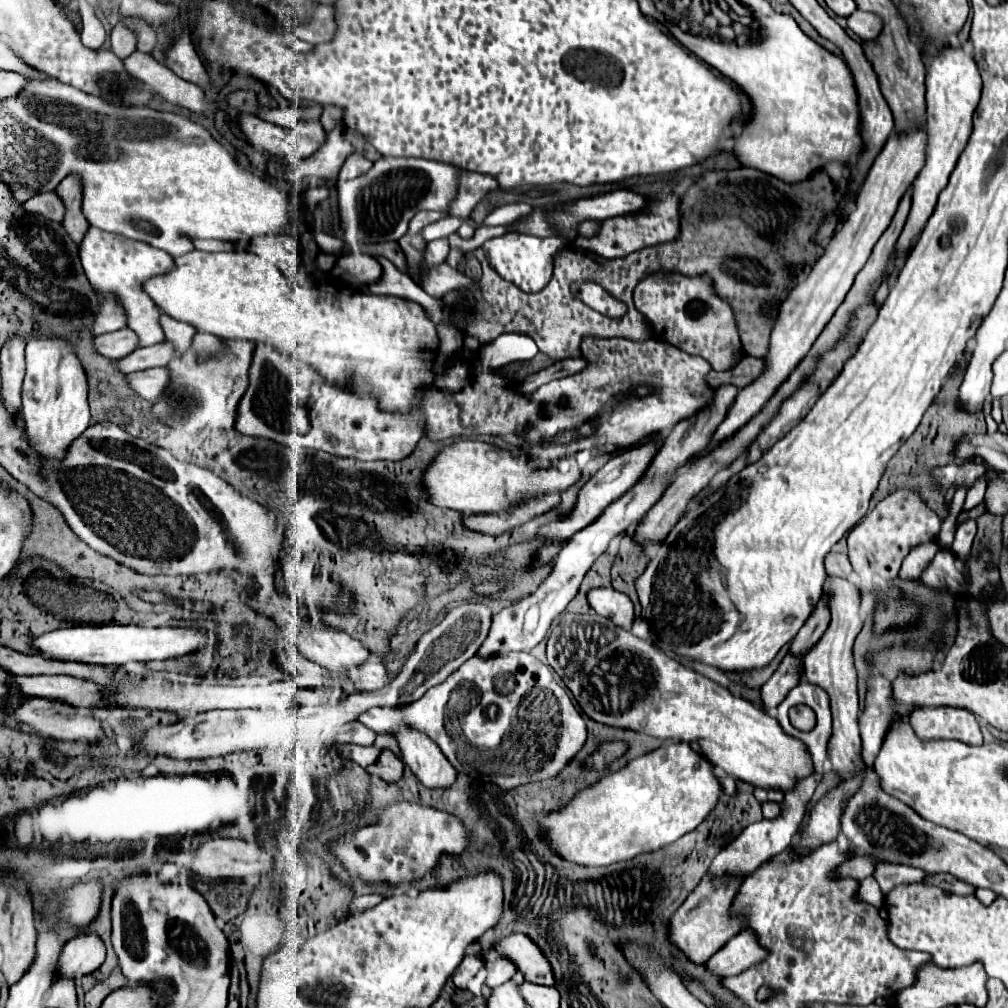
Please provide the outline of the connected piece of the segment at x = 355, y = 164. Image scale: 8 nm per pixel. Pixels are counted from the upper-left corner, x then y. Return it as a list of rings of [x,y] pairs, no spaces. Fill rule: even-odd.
[[[352,153],[352,157],[348,157],[340,169],[340,179],[354,179],[358,175],[364,175],[370,167],[372,161],[368,161],[362,153]]]

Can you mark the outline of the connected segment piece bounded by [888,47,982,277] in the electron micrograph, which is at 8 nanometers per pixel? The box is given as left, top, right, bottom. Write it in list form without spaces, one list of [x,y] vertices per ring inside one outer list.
[[[946,47],[940,49],[940,53],[928,53],[924,57],[924,65],[926,65],[926,103],[928,103],[928,123],[926,123],[928,161],[924,163],[924,169],[920,169],[920,177],[916,177],[916,181],[912,183],[914,189],[912,207],[908,213],[908,221],[900,233],[900,241],[896,243],[896,257],[892,257],[892,265],[888,265],[888,277],[900,269],[898,261],[904,259],[906,253],[918,241],[918,235],[926,227],[936,207],[940,191],[948,185],[948,177],[954,171],[956,161],[970,137],[972,115],[980,101],[982,79],[976,69],[974,57],[966,55],[962,47]]]

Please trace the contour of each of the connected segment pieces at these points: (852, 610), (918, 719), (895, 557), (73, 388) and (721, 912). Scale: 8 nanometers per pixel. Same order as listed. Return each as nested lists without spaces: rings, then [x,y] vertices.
[[[826,575],[824,597],[826,597],[826,605],[828,605],[830,617],[832,617],[832,637],[822,637],[816,643],[816,647],[806,655],[804,671],[806,671],[808,683],[824,687],[830,697],[830,711],[832,711],[834,727],[832,727],[832,739],[828,743],[828,759],[830,759],[830,767],[836,773],[840,773],[842,779],[848,779],[852,773],[862,769],[862,761],[858,755],[862,741],[860,741],[858,721],[856,721],[858,719],[856,669],[852,663],[852,643],[862,629],[860,593],[850,581]]]
[[[916,707],[910,725],[922,739],[956,739],[968,745],[982,745],[982,731],[976,717],[958,707]]]
[[[906,489],[894,491],[884,501],[880,501],[848,533],[848,557],[854,571],[858,573],[860,587],[876,595],[884,585],[894,581],[910,549],[938,537],[940,521],[942,519],[934,511],[930,511],[916,493]]]
[[[32,339],[26,345],[26,377],[22,387],[24,433],[40,459],[62,461],[76,437],[92,425],[86,373],[64,339]]]
[[[704,875],[700,885],[688,895],[688,899],[678,907],[678,911],[668,921],[668,937],[670,943],[692,963],[702,965],[706,963],[728,939],[738,935],[742,929],[742,921],[736,917],[728,917],[732,899],[738,893],[736,881],[728,879],[724,885],[720,885],[718,879],[710,879],[710,875]]]

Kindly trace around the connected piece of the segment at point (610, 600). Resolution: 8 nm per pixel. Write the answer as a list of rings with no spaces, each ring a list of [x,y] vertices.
[[[598,587],[598,589],[592,589],[588,593],[588,603],[598,615],[612,619],[622,629],[630,629],[632,627],[634,605],[632,605],[628,595],[624,595],[624,593],[616,591],[616,589]]]

